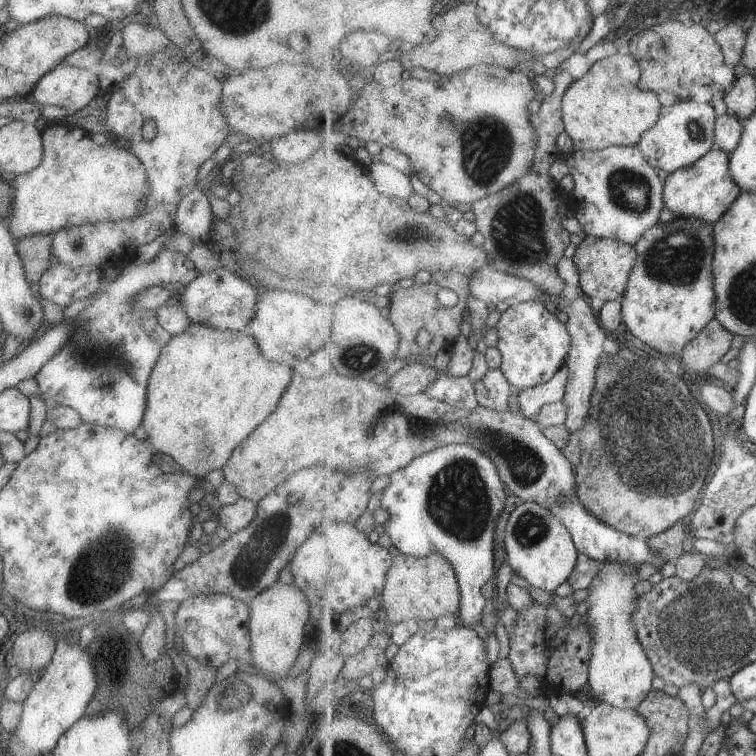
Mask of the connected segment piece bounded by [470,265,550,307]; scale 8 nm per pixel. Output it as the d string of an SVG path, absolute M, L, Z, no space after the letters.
M490 265L478 269L470 278L474 296L488 304L506 302L511 307L526 301L534 301L534 298L543 300L545 294L550 295L535 282L503 273Z

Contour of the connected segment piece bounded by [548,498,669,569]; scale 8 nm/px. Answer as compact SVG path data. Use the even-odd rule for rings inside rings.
M580 498L575 501L564 501L563 503L555 503L554 505L549 504L548 508L572 531L580 552L589 554L600 563L621 562L638 566L650 563L660 569L669 561L664 557L654 554L649 546L649 541L644 542L644 540L619 531L607 522L604 522L599 516L588 510L588 507Z

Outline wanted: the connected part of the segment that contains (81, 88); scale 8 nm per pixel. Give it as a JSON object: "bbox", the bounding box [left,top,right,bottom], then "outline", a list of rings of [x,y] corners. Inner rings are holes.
{"bbox":[29,63,99,113],"outline":[[[60,63],[39,78],[29,98],[41,107],[58,106],[73,113],[99,95],[98,83],[97,74],[90,69]]]}

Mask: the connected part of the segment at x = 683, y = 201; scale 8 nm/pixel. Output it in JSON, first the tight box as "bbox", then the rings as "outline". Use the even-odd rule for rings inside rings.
{"bbox":[665,148,744,225],"outline":[[[714,148],[695,165],[672,173],[666,183],[665,206],[676,216],[696,217],[715,225],[744,192],[731,173],[731,154]]]}

